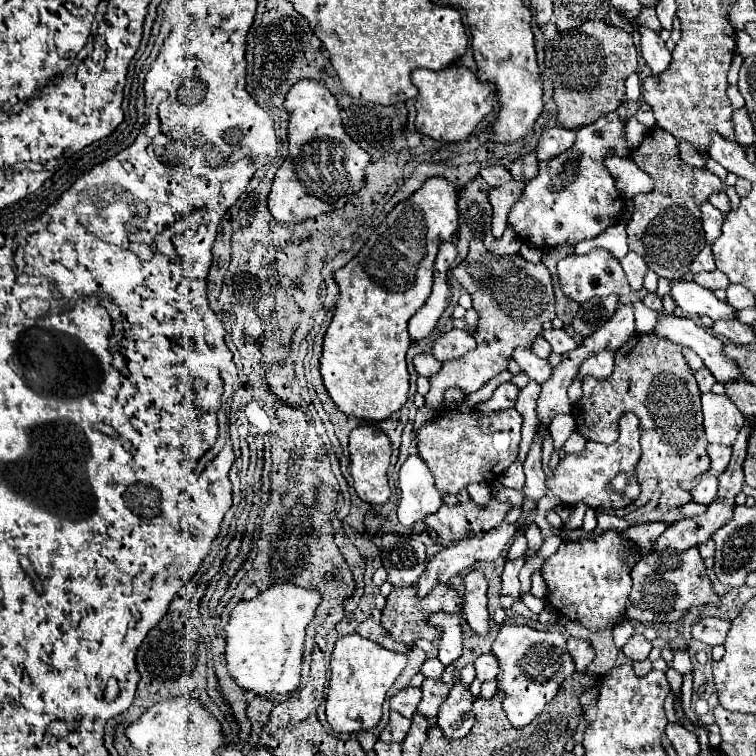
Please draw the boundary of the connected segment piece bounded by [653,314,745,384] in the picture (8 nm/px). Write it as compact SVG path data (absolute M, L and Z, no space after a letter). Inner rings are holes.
M659 314L659 322L653 332L657 336L665 336L671 342L677 342L681 346L695 350L701 356L703 364L711 370L711 374L715 376L717 382L729 384L729 382L745 380L737 362L733 362L733 358L729 358L723 352L725 344L717 336L707 332L703 326L697 326L695 320L679 318L675 314L671 314L671 316Z

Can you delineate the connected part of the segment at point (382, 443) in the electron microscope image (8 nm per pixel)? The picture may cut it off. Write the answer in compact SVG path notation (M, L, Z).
M359 426L349 436L351 452L351 476L355 480L357 496L367 504L385 504L389 500L387 468L391 458L391 440L377 426Z

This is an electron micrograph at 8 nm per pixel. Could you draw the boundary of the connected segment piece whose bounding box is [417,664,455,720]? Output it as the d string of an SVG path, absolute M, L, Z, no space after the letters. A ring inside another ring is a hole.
M453 664L445 668L445 674L441 680L425 680L421 686L423 698L421 698L421 704L417 710L433 720L437 716L437 708L449 696L449 690L453 688L453 680L455 680Z

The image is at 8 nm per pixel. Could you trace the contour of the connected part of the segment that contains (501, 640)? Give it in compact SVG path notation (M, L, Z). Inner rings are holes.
M501 626L491 650L501 664L497 680L501 682L499 690L505 692L503 710L515 728L529 724L549 700L553 700L561 682L575 672L575 662L565 648L565 636L561 632L535 630L529 626Z

